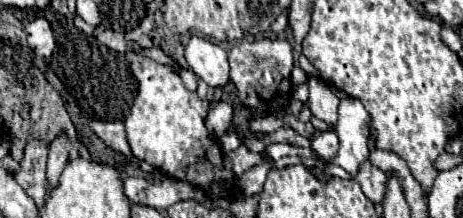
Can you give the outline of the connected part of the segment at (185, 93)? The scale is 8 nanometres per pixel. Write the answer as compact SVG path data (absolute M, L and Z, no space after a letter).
M127 53L127 61L131 63L133 75L139 81L139 93L131 107L131 115L125 119L127 139L133 155L163 173L171 173L171 177L189 181L191 185L203 187L211 181L227 183L229 187L223 195L229 195L229 191L233 191L235 175L223 167L221 147L209 137L205 127L205 117L211 103L201 101L197 93L191 93L183 85L179 73L171 71L171 67L159 65L137 53Z

